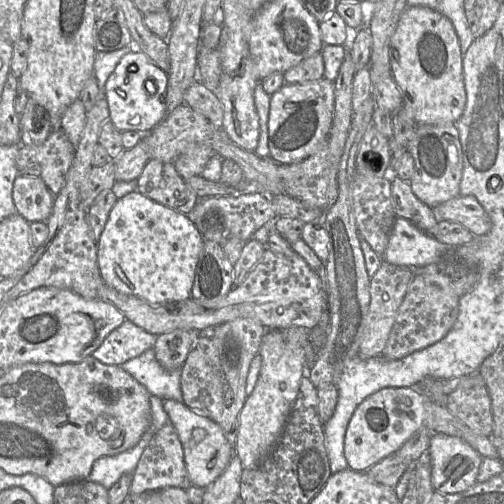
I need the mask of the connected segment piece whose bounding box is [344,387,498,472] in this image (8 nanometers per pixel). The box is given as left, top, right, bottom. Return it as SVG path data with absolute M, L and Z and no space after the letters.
M416 387L384 388L366 398L355 410L344 438L347 467L366 472L382 459L395 454L418 430L446 434L468 443L482 458L497 458L498 452L491 437L478 435L456 419L445 407L421 394Z

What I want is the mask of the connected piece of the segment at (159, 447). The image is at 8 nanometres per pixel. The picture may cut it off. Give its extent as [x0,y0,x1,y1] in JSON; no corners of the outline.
[130,423,191,495]

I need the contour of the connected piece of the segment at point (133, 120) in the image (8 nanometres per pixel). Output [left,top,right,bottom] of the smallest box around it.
[104,50,168,134]

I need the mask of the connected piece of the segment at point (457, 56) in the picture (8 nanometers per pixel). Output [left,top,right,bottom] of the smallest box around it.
[390,6,466,124]

